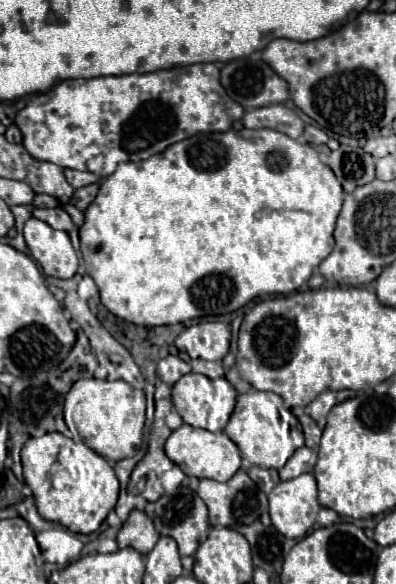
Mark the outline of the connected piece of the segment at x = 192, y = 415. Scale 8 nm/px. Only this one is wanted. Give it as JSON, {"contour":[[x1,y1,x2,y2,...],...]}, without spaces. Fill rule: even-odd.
{"contour":[[195,372,185,374,173,386,173,404,175,404,175,410,179,412,179,416,183,418,183,422,189,426,195,426,195,428,205,428,209,432,221,432,225,428,225,424,235,408,235,398,237,398,237,392,225,378,211,380,203,374,195,374]]}

